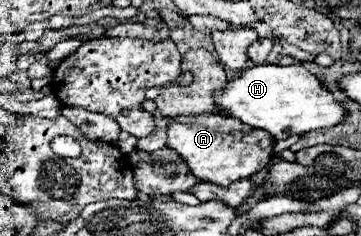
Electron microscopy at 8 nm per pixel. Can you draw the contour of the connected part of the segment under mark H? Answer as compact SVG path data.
M303 64L249 66L239 76L231 78L223 92L215 94L213 100L219 110L253 128L271 132L277 140L289 138L291 134L307 134L319 128L333 128L345 118L343 106L335 102L333 94L327 92Z

